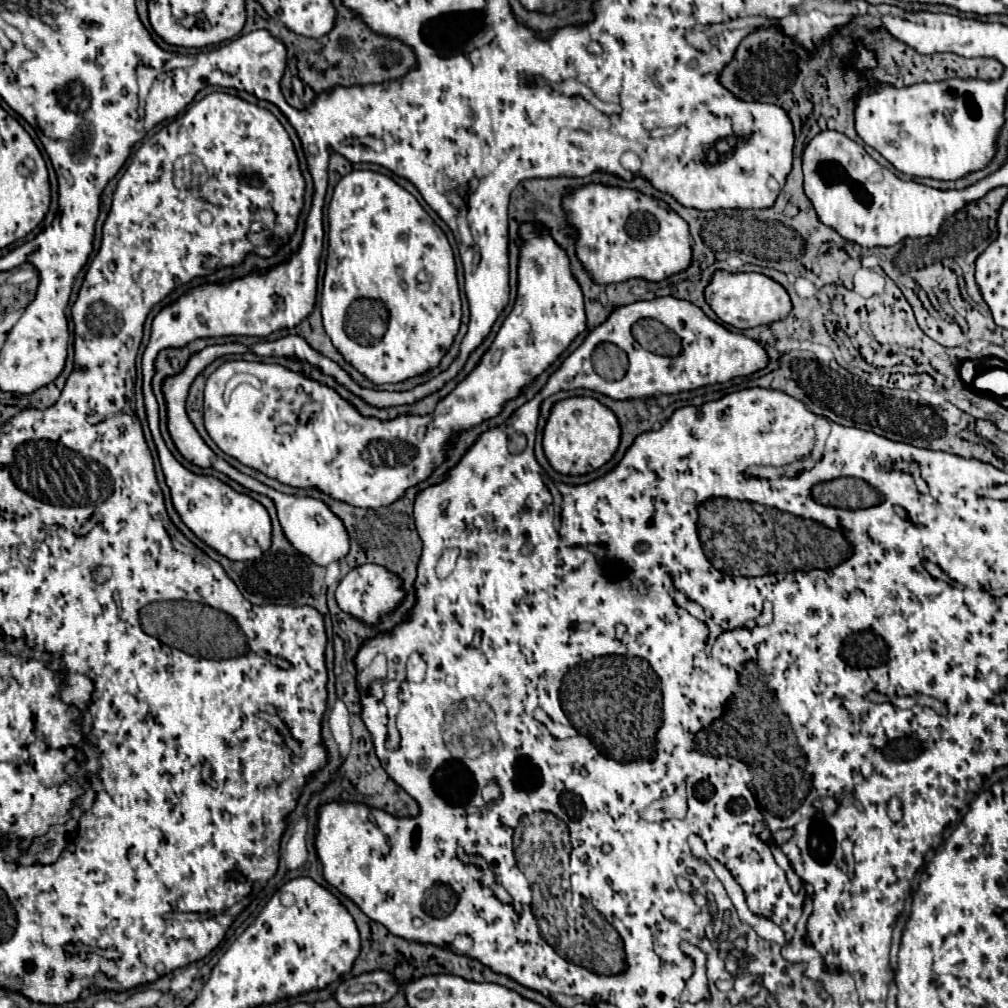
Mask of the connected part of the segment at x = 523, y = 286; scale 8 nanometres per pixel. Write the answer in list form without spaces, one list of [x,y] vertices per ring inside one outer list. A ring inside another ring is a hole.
[[[522,224],[520,238],[524,246],[520,250],[516,304],[480,364],[452,394],[438,402],[432,416],[398,416],[390,422],[364,418],[332,388],[280,364],[234,360],[222,364],[206,380],[206,432],[222,452],[282,484],[298,488],[322,486],[322,492],[332,498],[360,508],[380,508],[396,502],[410,486],[428,480],[434,468],[446,460],[446,448],[454,434],[498,416],[506,402],[518,398],[586,330],[582,290],[570,272],[566,252],[546,232],[538,236],[532,224]],[[236,372],[252,374],[262,382],[264,396],[258,412],[252,412],[254,403],[253,407],[239,407],[237,414],[228,412],[224,386]]]

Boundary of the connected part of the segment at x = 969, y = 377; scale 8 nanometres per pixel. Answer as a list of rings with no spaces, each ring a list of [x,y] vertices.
[[[966,360],[960,364],[960,378],[964,380],[966,386],[970,386],[974,382],[974,378],[978,376],[978,366],[984,364],[982,360]]]

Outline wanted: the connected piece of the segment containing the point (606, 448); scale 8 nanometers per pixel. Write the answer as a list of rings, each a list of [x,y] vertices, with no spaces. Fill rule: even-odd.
[[[566,398],[554,404],[544,428],[544,452],[552,468],[560,474],[582,476],[602,468],[618,450],[620,426],[614,412],[602,406],[596,398]]]

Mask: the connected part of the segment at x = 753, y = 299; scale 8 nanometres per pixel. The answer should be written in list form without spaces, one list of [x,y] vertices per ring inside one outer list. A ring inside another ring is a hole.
[[[722,270],[716,272],[706,288],[706,300],[722,322],[740,330],[778,322],[792,312],[792,300],[784,290],[784,286],[756,272],[744,272],[744,274],[730,274]]]

